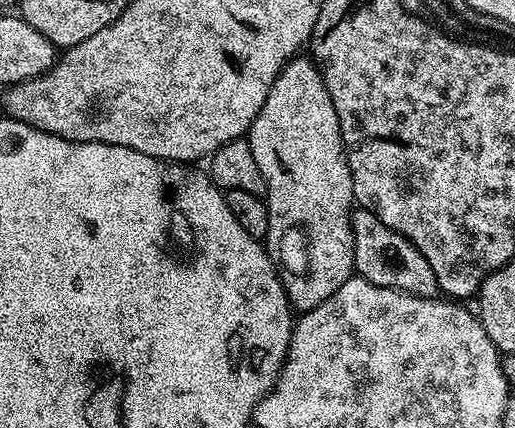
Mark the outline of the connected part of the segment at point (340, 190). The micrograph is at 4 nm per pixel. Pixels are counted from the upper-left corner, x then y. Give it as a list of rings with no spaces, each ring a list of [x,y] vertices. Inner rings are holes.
[[[297,55],[285,65],[274,79],[266,95],[266,103],[262,103],[246,139],[250,143],[250,151],[254,151],[254,163],[258,163],[262,179],[266,179],[270,215],[266,248],[293,310],[301,314],[309,313],[318,307],[318,303],[326,303],[326,299],[330,299],[342,283],[349,281],[356,267],[352,234],[353,181],[348,166],[348,151],[344,148],[338,111],[334,111],[330,91],[326,91],[324,76],[315,61]]]

